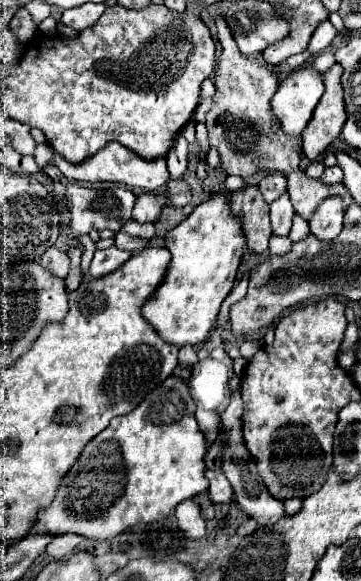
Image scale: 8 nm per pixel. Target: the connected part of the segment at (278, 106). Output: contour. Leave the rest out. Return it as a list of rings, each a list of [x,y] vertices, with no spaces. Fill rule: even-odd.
[[[311,64],[291,72],[279,84],[279,90],[271,100],[271,108],[285,134],[299,136],[303,132],[323,92],[323,74]]]

